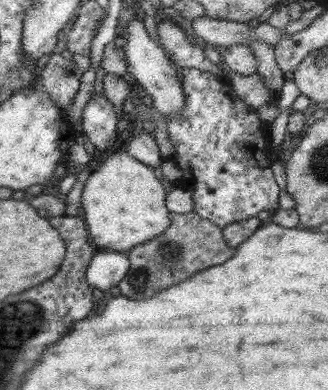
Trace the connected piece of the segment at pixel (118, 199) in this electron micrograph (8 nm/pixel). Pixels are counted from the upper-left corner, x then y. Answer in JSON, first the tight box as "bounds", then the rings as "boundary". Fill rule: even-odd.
{"bounds":[83,151,171,251],"boundary":[[[126,151],[108,156],[98,170],[90,173],[83,189],[84,221],[91,242],[99,251],[130,251],[134,246],[154,240],[171,225],[165,205],[166,192],[154,168]]]}

